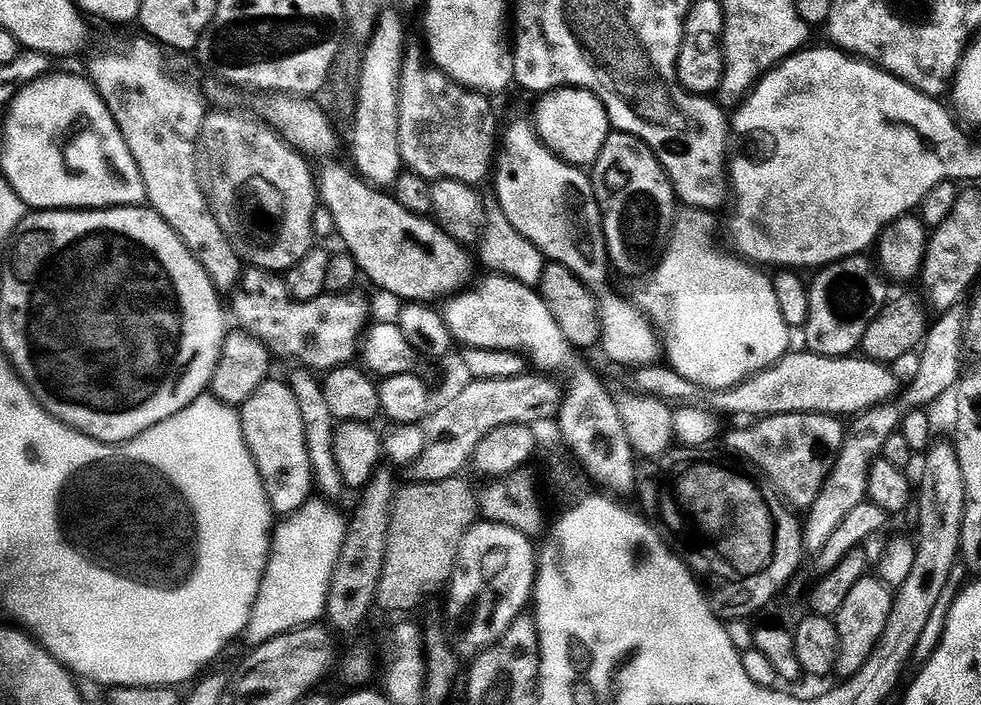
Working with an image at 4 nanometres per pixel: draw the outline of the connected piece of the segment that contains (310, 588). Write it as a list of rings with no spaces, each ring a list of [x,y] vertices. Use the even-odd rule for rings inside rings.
[[[313,498],[303,504],[296,512],[285,517],[273,531],[272,548],[264,567],[264,576],[259,584],[258,598],[251,612],[250,622],[242,633],[250,646],[265,644],[284,632],[295,631],[319,623],[327,613],[330,578],[337,565],[348,533],[347,519],[343,517],[329,501]]]

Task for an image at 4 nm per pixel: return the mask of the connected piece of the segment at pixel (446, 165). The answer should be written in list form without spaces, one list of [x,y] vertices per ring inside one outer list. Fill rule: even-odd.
[[[407,53],[400,73],[399,150],[404,165],[409,171],[418,173],[429,182],[456,180],[478,186],[487,176],[489,179],[498,148],[500,125],[498,126],[494,108],[489,101],[491,99],[485,93],[452,82],[437,68],[425,68],[425,57],[422,54],[421,56]]]

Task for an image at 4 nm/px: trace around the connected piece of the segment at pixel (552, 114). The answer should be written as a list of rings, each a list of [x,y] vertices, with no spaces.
[[[557,88],[539,97],[534,123],[544,145],[568,164],[592,166],[606,146],[610,125],[604,104],[585,88]]]

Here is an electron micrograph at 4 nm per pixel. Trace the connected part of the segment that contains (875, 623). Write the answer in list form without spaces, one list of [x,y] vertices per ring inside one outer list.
[[[866,574],[861,580],[854,582],[854,590],[846,594],[846,602],[842,602],[834,617],[838,630],[838,658],[835,671],[837,677],[854,676],[866,666],[874,646],[878,646],[882,638],[882,630],[886,630],[886,622],[890,622],[893,599],[893,589],[889,588],[879,575]]]

